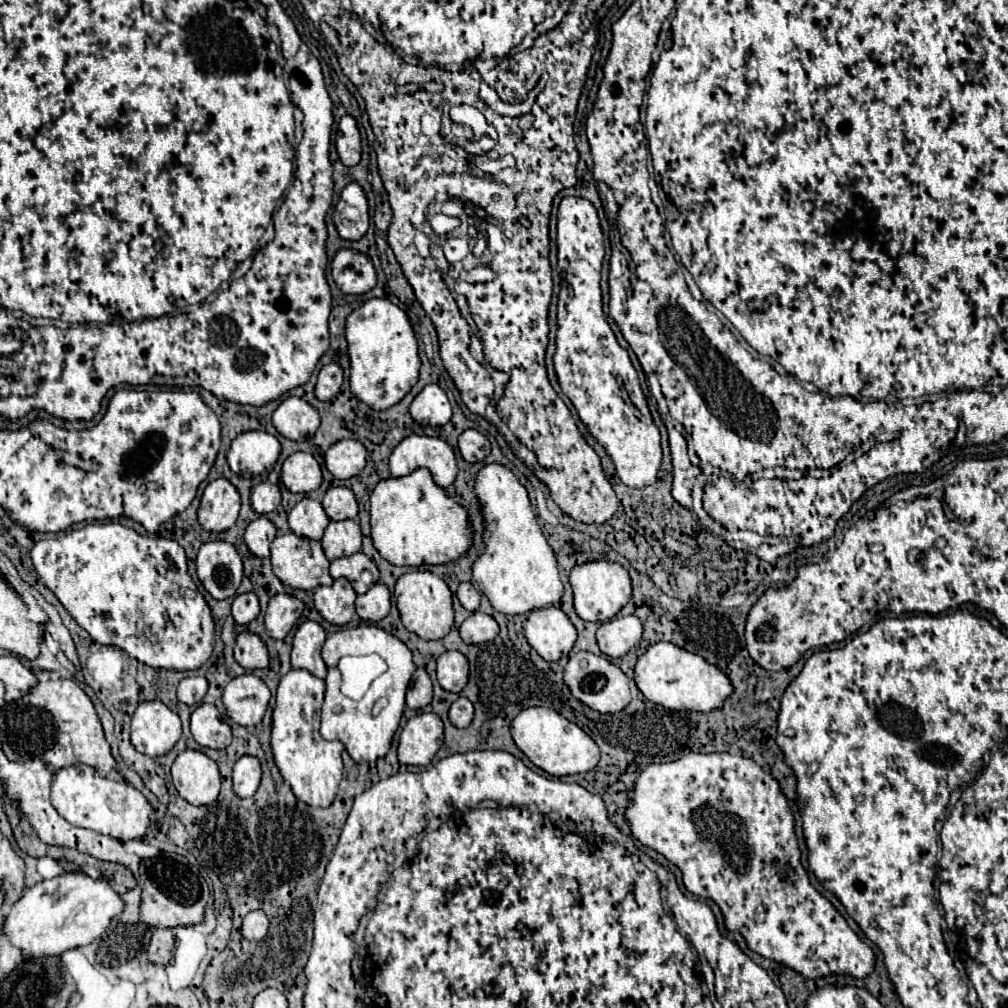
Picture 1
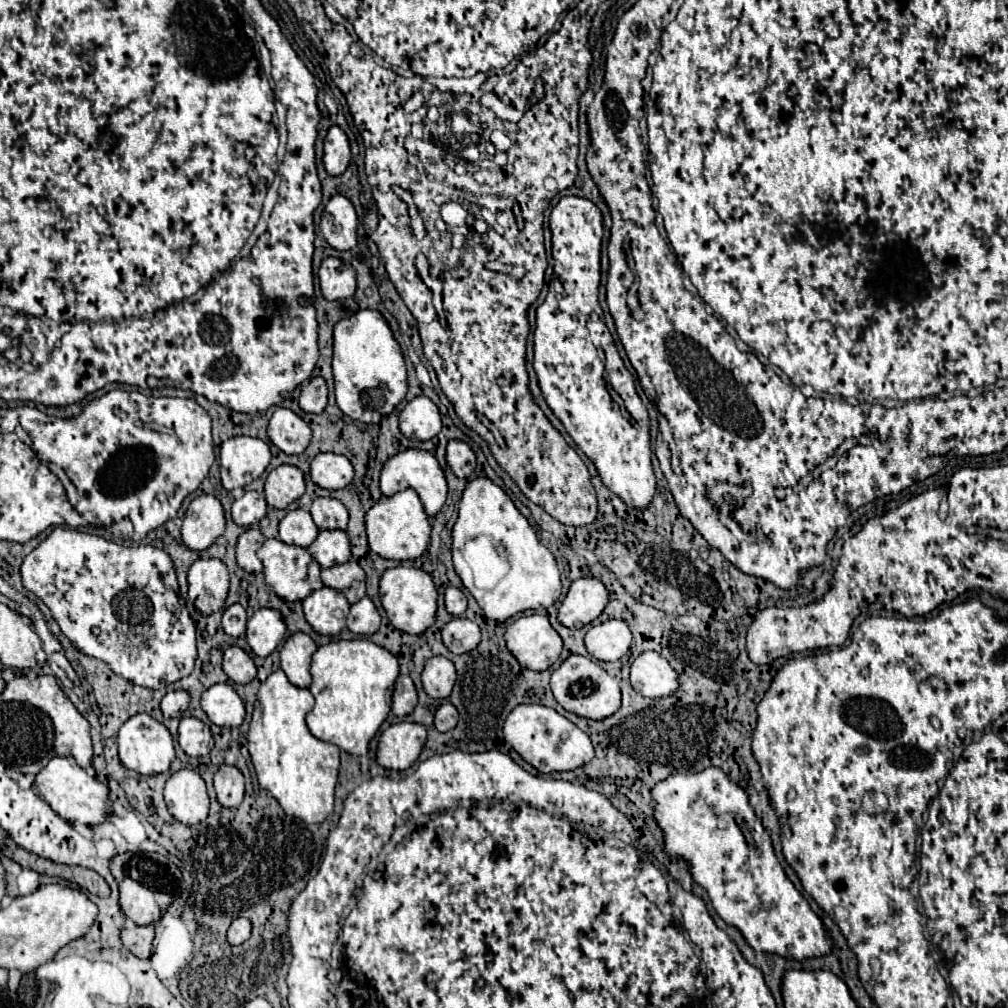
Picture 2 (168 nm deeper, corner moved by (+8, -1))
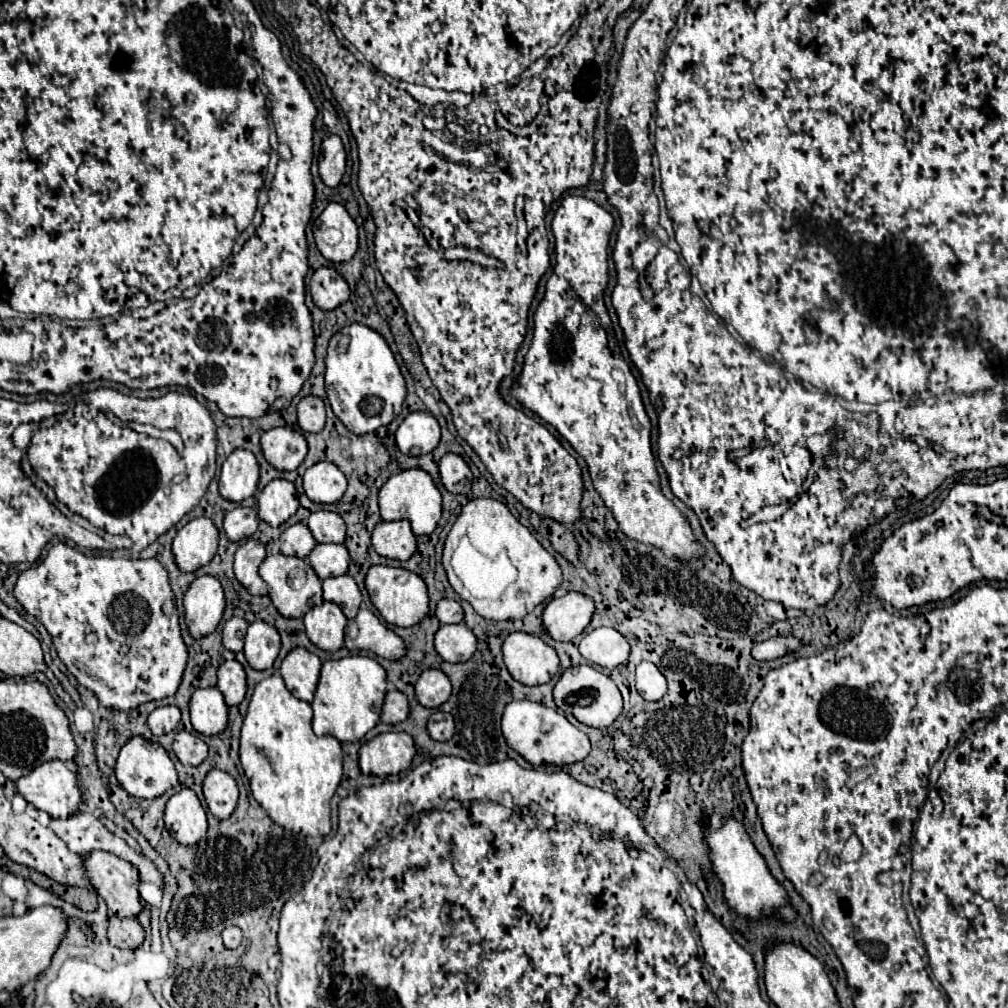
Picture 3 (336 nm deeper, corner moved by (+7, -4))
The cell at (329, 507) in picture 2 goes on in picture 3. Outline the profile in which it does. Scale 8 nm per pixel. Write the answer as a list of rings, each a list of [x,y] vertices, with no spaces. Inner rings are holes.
[[[319,510],[313,512],[307,520],[307,526],[317,542],[345,542],[345,522],[337,512]]]

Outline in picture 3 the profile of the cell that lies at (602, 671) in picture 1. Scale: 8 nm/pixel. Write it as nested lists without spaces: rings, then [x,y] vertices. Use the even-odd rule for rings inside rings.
[[[579,664],[579,666],[567,668],[553,688],[553,698],[555,698],[555,704],[563,712],[573,714],[579,722],[593,726],[593,728],[611,726],[623,712],[623,698],[619,688],[615,686],[615,682],[607,674],[595,670],[589,664]]]

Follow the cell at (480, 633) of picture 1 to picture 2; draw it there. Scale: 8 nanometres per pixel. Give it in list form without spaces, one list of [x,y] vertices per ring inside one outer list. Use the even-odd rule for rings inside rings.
[[[456,617],[442,627],[442,643],[452,653],[468,653],[480,643],[480,627],[466,617]]]

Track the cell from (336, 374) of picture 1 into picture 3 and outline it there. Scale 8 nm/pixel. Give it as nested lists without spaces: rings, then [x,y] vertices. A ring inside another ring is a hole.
[[[305,396],[297,406],[299,426],[305,432],[319,432],[325,426],[325,404],[319,396]]]

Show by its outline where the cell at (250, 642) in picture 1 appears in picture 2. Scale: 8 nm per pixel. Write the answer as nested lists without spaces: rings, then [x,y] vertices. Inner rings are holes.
[[[236,645],[226,649],[222,669],[228,675],[228,679],[238,683],[238,685],[246,685],[246,683],[250,683],[256,677],[254,661],[250,659],[250,655],[244,653],[244,649],[240,649]]]

